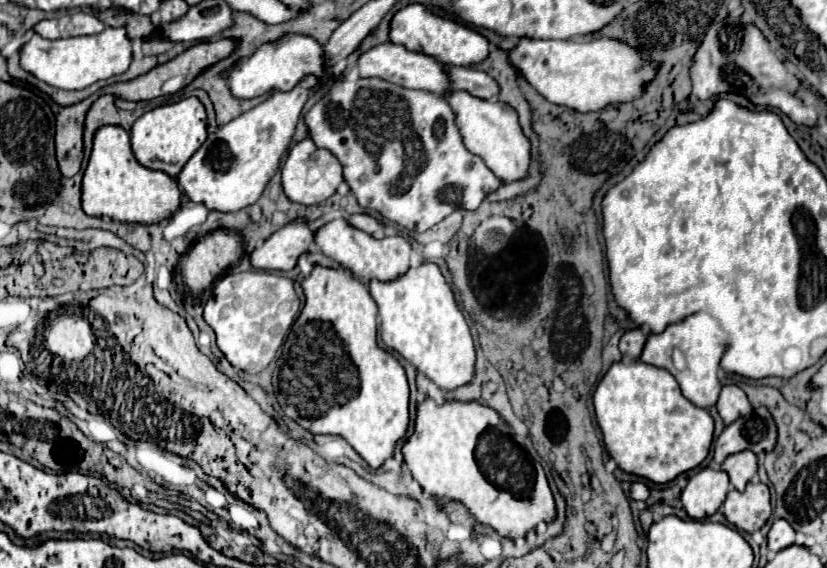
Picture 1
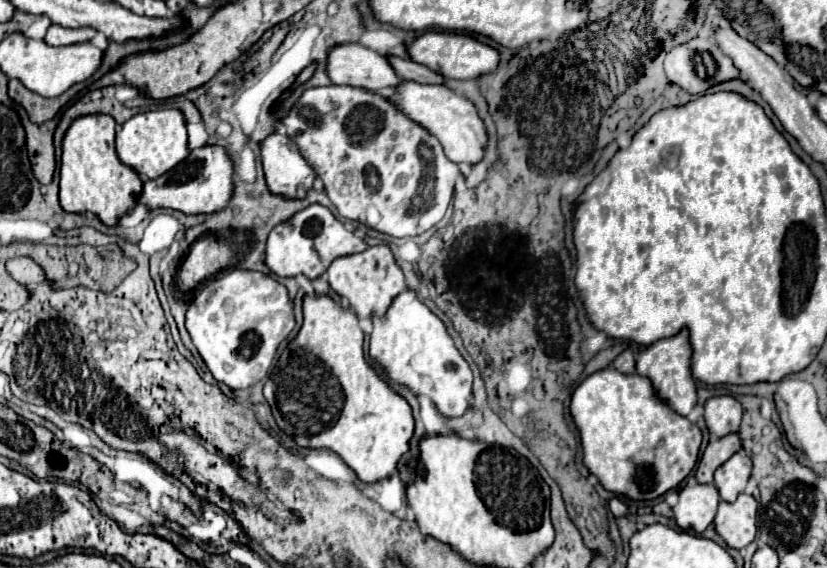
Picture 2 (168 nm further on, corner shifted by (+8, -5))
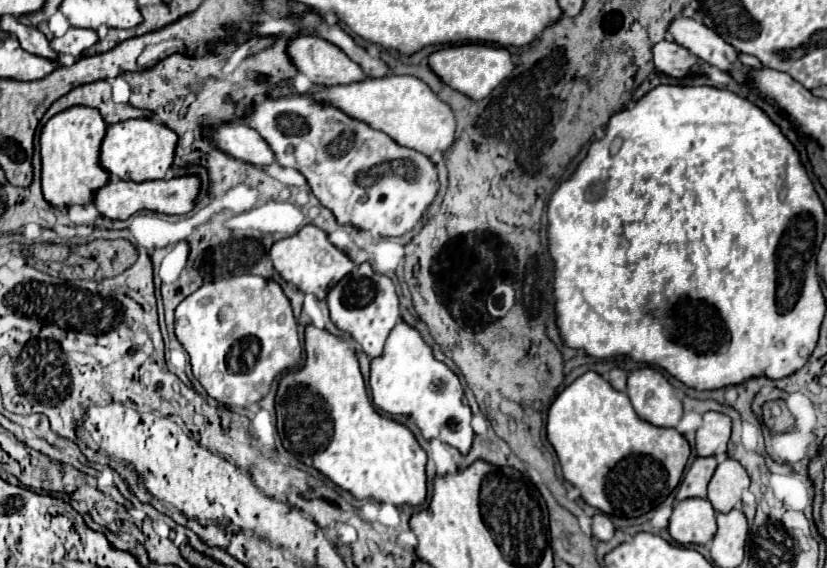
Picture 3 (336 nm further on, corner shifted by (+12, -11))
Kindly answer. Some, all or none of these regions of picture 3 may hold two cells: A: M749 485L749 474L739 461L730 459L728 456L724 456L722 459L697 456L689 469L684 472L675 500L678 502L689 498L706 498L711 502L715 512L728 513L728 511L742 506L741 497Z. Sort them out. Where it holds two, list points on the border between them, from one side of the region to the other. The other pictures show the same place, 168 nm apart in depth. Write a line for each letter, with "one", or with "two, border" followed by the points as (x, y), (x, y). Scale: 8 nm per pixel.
A: two, border (719, 459), (708, 480), (706, 497)

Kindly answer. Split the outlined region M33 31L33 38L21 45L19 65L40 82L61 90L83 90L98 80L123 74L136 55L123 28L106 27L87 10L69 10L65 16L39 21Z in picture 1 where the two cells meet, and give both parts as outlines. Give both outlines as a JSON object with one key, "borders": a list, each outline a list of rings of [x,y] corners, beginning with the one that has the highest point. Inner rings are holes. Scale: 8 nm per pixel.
{"borders":[[[[69,10],[65,16],[42,20],[33,31],[45,39],[55,40],[76,36],[86,36],[103,32],[106,26],[87,10]]],[[[106,27],[99,34],[55,40],[45,39],[35,33],[31,40],[22,43],[19,65],[25,72],[53,88],[83,90],[98,80],[106,80],[128,70],[136,55],[131,48],[134,48],[134,44],[127,38],[123,28]]]]}

